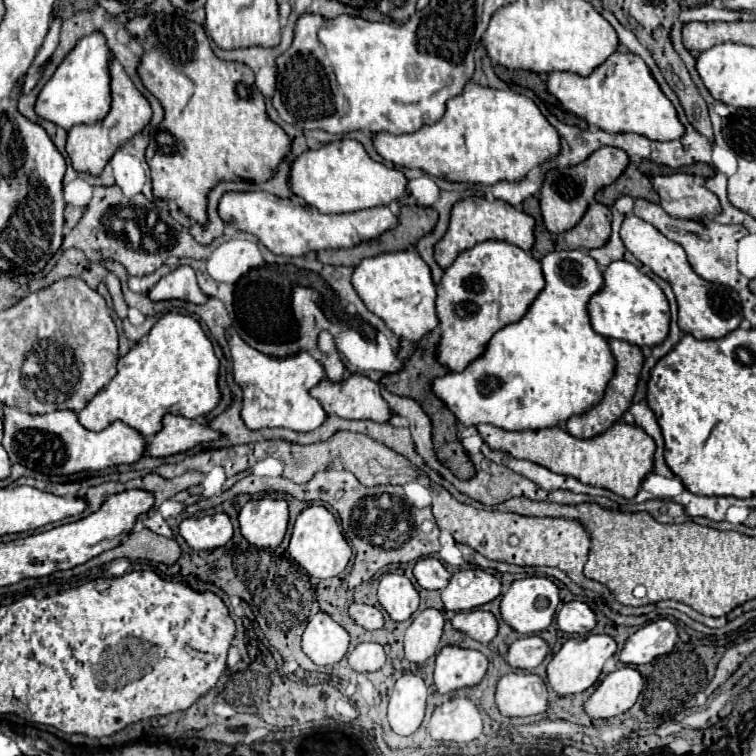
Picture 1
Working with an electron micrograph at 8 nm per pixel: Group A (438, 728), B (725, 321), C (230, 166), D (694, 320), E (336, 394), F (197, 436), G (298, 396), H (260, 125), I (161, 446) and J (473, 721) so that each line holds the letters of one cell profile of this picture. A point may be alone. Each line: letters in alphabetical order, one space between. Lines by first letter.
A J
B D
C H
E
F I
G

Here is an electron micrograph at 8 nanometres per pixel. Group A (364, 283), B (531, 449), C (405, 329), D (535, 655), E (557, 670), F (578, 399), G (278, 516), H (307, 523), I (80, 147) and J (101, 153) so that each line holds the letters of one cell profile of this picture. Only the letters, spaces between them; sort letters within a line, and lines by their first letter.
A C
B
D
E
F
G
H
I J

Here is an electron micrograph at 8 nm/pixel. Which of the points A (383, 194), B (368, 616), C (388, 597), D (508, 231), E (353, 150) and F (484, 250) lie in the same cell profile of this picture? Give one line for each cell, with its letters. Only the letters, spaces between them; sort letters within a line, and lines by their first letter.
A E
B
C
D
F

